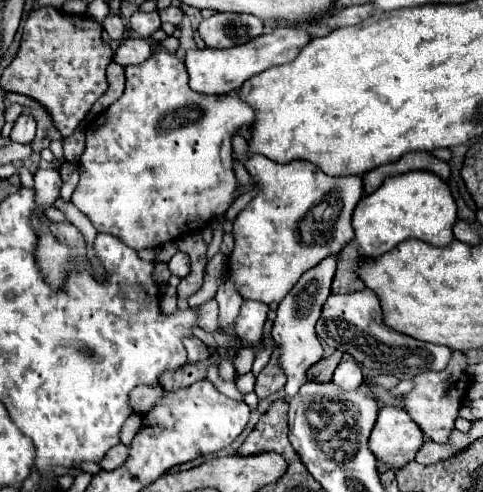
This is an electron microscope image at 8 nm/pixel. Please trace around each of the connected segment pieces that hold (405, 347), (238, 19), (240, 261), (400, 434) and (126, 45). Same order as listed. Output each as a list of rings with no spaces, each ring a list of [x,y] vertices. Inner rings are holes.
[[[369,288],[351,294],[331,294],[323,306],[315,330],[321,342],[345,354],[351,354],[355,362],[359,362],[365,368],[381,370],[387,374],[415,376],[429,370],[443,370],[451,358],[451,350],[445,346],[421,342],[389,328],[383,322],[383,310],[379,298]]]
[[[217,12],[207,20],[201,20],[197,28],[203,42],[211,48],[231,48],[245,44],[265,32],[263,20],[251,14]]]
[[[239,134],[233,136],[233,152],[255,180],[257,196],[233,222],[235,250],[227,268],[243,298],[279,304],[305,270],[353,240],[351,214],[363,196],[363,178],[357,174],[327,176],[307,160],[277,164],[261,154],[251,154]]]
[[[383,406],[379,410],[375,428],[369,436],[369,448],[375,458],[391,468],[403,468],[415,460],[417,450],[423,444],[419,426],[407,416],[403,408]]]
[[[127,38],[115,52],[115,62],[121,66],[141,64],[151,56],[151,46],[143,38]]]

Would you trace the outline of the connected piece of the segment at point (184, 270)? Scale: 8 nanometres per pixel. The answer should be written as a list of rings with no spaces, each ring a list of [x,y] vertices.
[[[177,252],[171,260],[169,260],[169,268],[175,276],[187,276],[189,274],[189,260],[187,260],[187,254],[185,252]]]

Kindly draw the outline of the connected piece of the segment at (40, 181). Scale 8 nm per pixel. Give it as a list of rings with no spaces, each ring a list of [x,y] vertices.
[[[55,168],[35,172],[35,196],[37,196],[35,200],[41,212],[45,210],[45,206],[53,206],[55,198],[59,196],[59,190],[61,190],[61,176]]]

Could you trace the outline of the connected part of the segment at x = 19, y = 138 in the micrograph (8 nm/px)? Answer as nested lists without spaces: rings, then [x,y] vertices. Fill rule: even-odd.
[[[23,114],[17,118],[17,122],[13,124],[13,130],[11,130],[11,140],[13,142],[21,142],[21,144],[27,144],[35,138],[35,118],[31,114]]]

